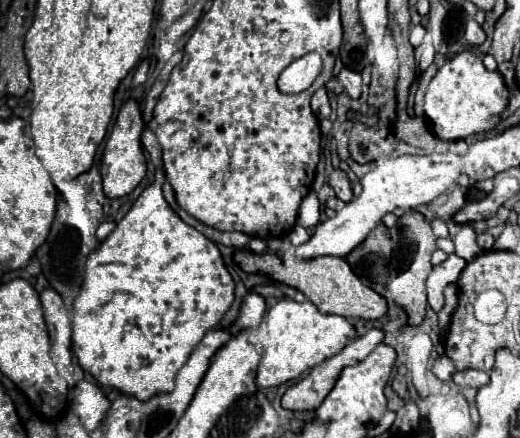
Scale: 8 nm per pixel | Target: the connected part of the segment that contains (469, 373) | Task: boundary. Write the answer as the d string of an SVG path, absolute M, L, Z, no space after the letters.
M467 369L467 371L457 371L453 375L453 381L461 387L469 385L469 387L479 389L481 385L485 385L489 381L489 375L485 371L479 371L479 369Z

